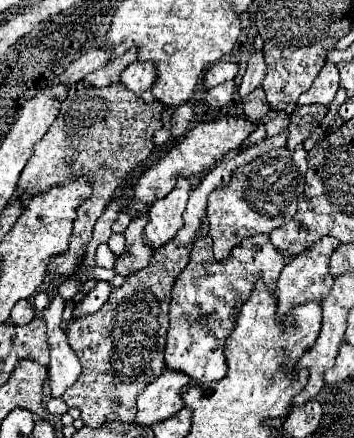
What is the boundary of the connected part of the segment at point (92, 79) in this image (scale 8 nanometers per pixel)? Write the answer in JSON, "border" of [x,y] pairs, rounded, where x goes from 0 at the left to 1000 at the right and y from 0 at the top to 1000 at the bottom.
{"border":[[[376,110],[376,114],[359,114],[347,128],[336,128],[336,132],[325,132],[325,137],[308,137],[291,155],[246,169],[234,187],[246,187],[246,192],[263,196],[263,201],[297,201],[297,196],[314,196],[314,192],[336,187],[342,164],[347,164],[370,142],[381,142],[381,123],[387,123],[381,110]]]}

